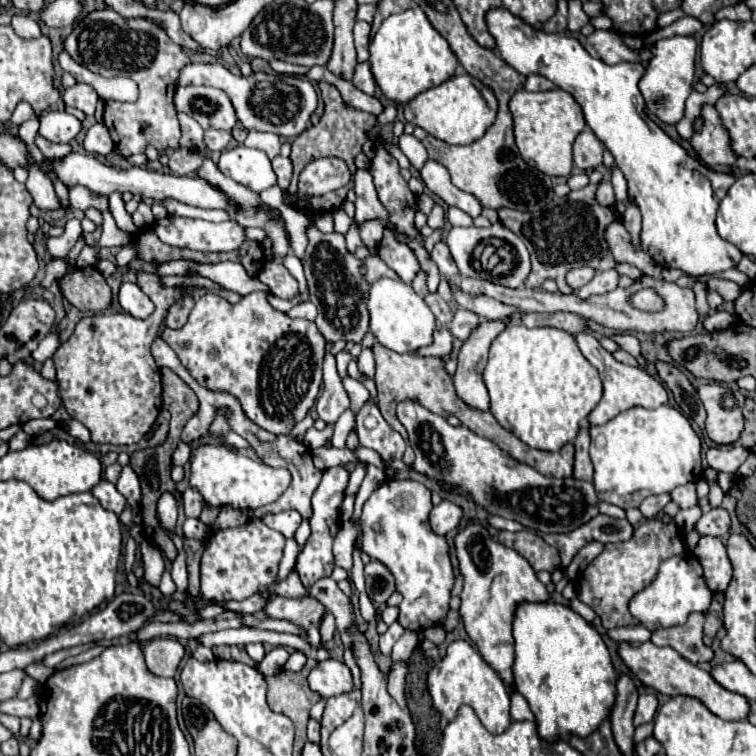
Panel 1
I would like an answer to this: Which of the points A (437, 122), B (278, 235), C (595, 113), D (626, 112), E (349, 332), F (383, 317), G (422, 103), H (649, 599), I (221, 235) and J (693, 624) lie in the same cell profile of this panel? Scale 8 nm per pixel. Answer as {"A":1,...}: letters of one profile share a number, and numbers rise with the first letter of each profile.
{"A":1,"B":2,"C":3,"D":3,"E":4,"F":5,"G":1,"H":6,"I":7,"J":8}

